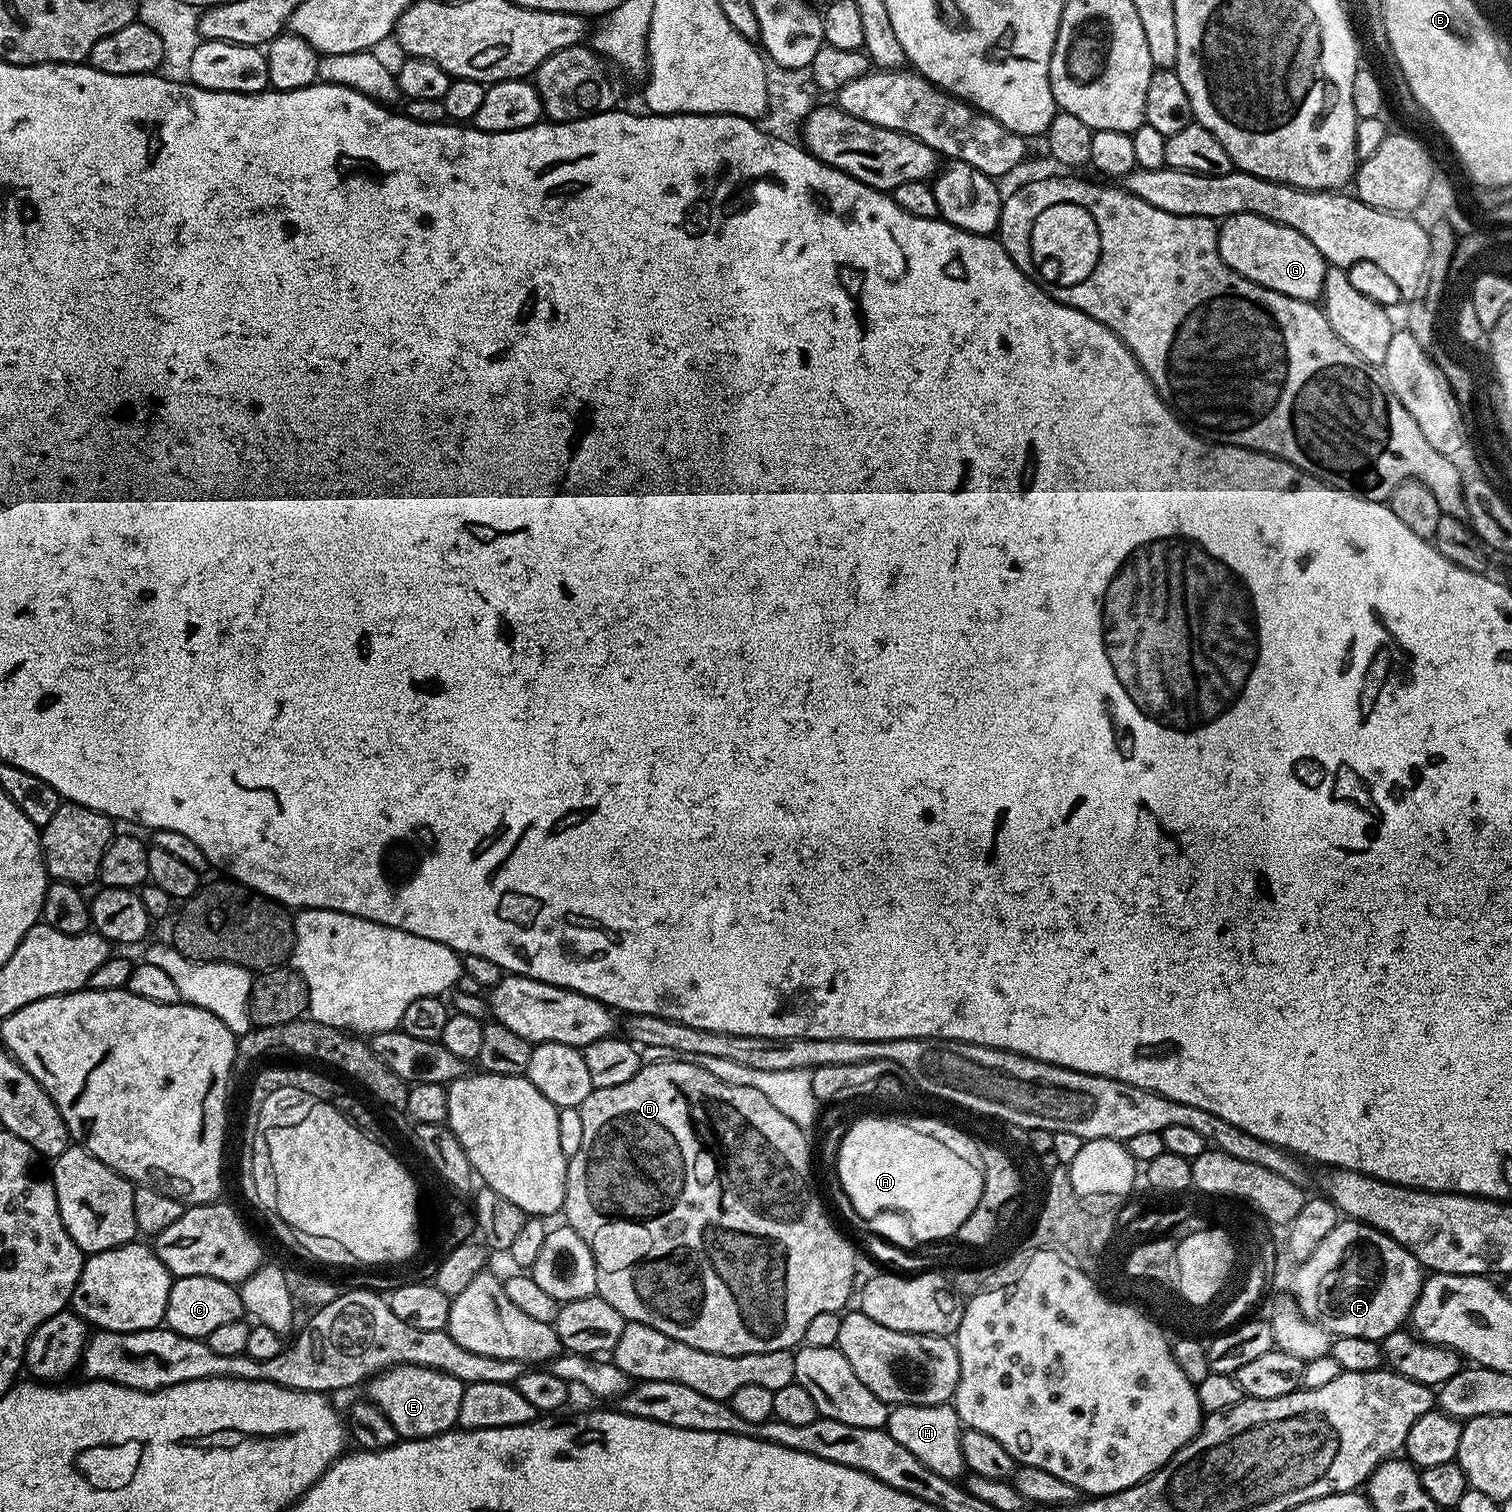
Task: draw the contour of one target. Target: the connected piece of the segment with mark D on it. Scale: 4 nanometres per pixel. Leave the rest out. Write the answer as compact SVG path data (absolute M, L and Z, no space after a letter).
M669 1058L658 1060L655 1064L644 1064L636 1071L630 1082L622 1082L618 1086L606 1086L605 1088L593 1088L587 1098L580 1103L582 1114L582 1146L578 1146L578 1154L574 1154L568 1161L568 1177L566 1178L566 1194L564 1195L564 1207L562 1216L565 1216L567 1227L574 1229L586 1242L586 1246L592 1248L592 1257L596 1263L596 1295L602 1297L618 1314L624 1316L625 1321L633 1324L645 1324L678 1342L686 1342L686 1346L694 1346L698 1350L706 1350L710 1354L726 1354L727 1356L741 1356L742 1354L754 1354L755 1352L769 1352L770 1350L792 1350L803 1341L806 1334L806 1326L817 1314L827 1312L840 1312L849 1307L848 1299L853 1299L852 1283L856 1280L856 1252L852 1244L836 1229L834 1221L828 1217L824 1209L824 1200L816 1189L816 1176L812 1173L812 1148L808 1145L809 1133L799 1128L782 1110L777 1110L770 1103L770 1098L762 1094L762 1090L754 1090L750 1086L734 1086L730 1082L722 1082L714 1078L702 1066L688 1058Z

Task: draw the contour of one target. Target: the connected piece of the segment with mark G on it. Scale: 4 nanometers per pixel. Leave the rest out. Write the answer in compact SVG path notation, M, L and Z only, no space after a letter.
M1238 214L1230 216L1218 228L1220 234L1220 253L1226 266L1233 268L1240 276L1261 284L1264 288L1274 290L1278 294L1286 294L1299 300L1319 301L1324 294L1324 276L1328 273L1329 265L1324 256L1310 242L1310 238L1302 238L1298 230L1290 230L1290 226L1282 226L1273 220L1262 218L1258 214Z

